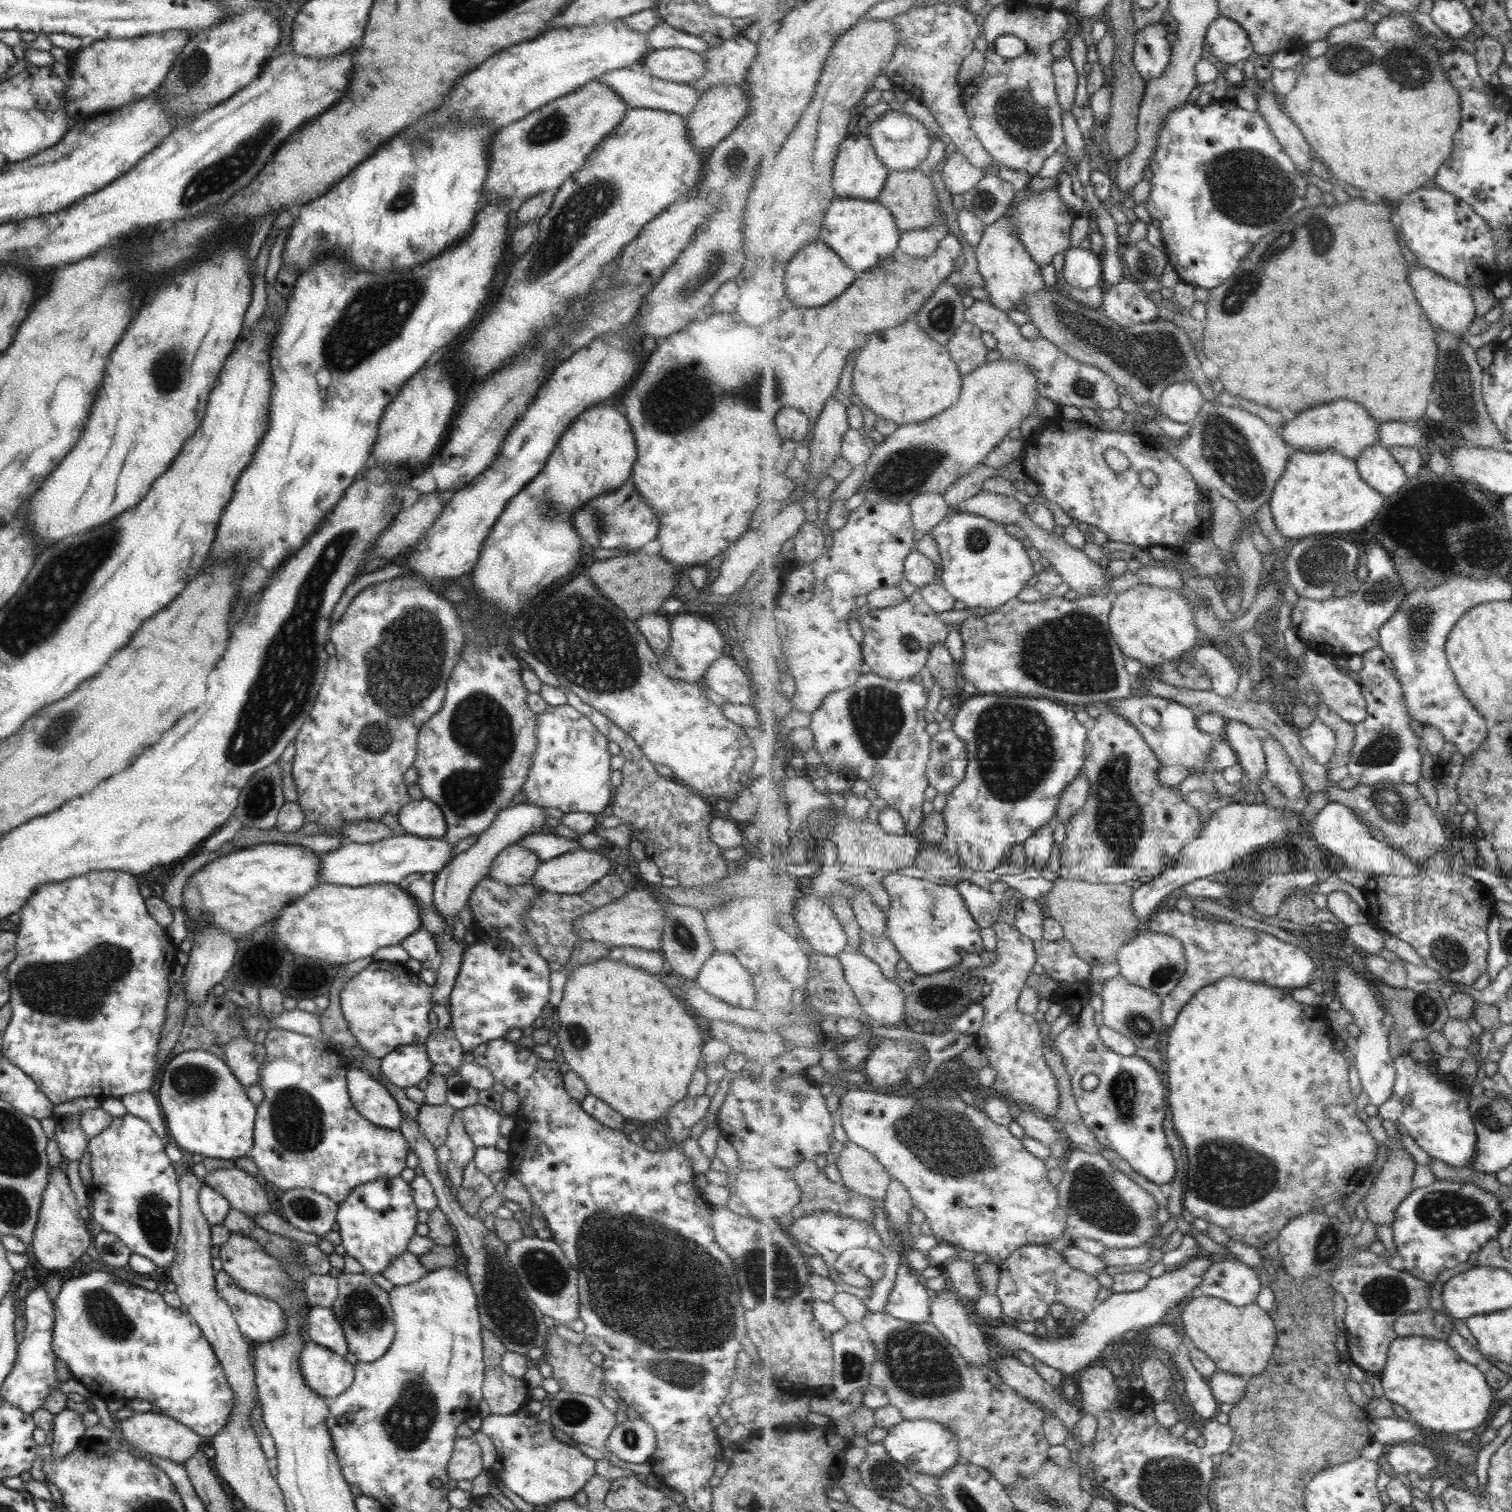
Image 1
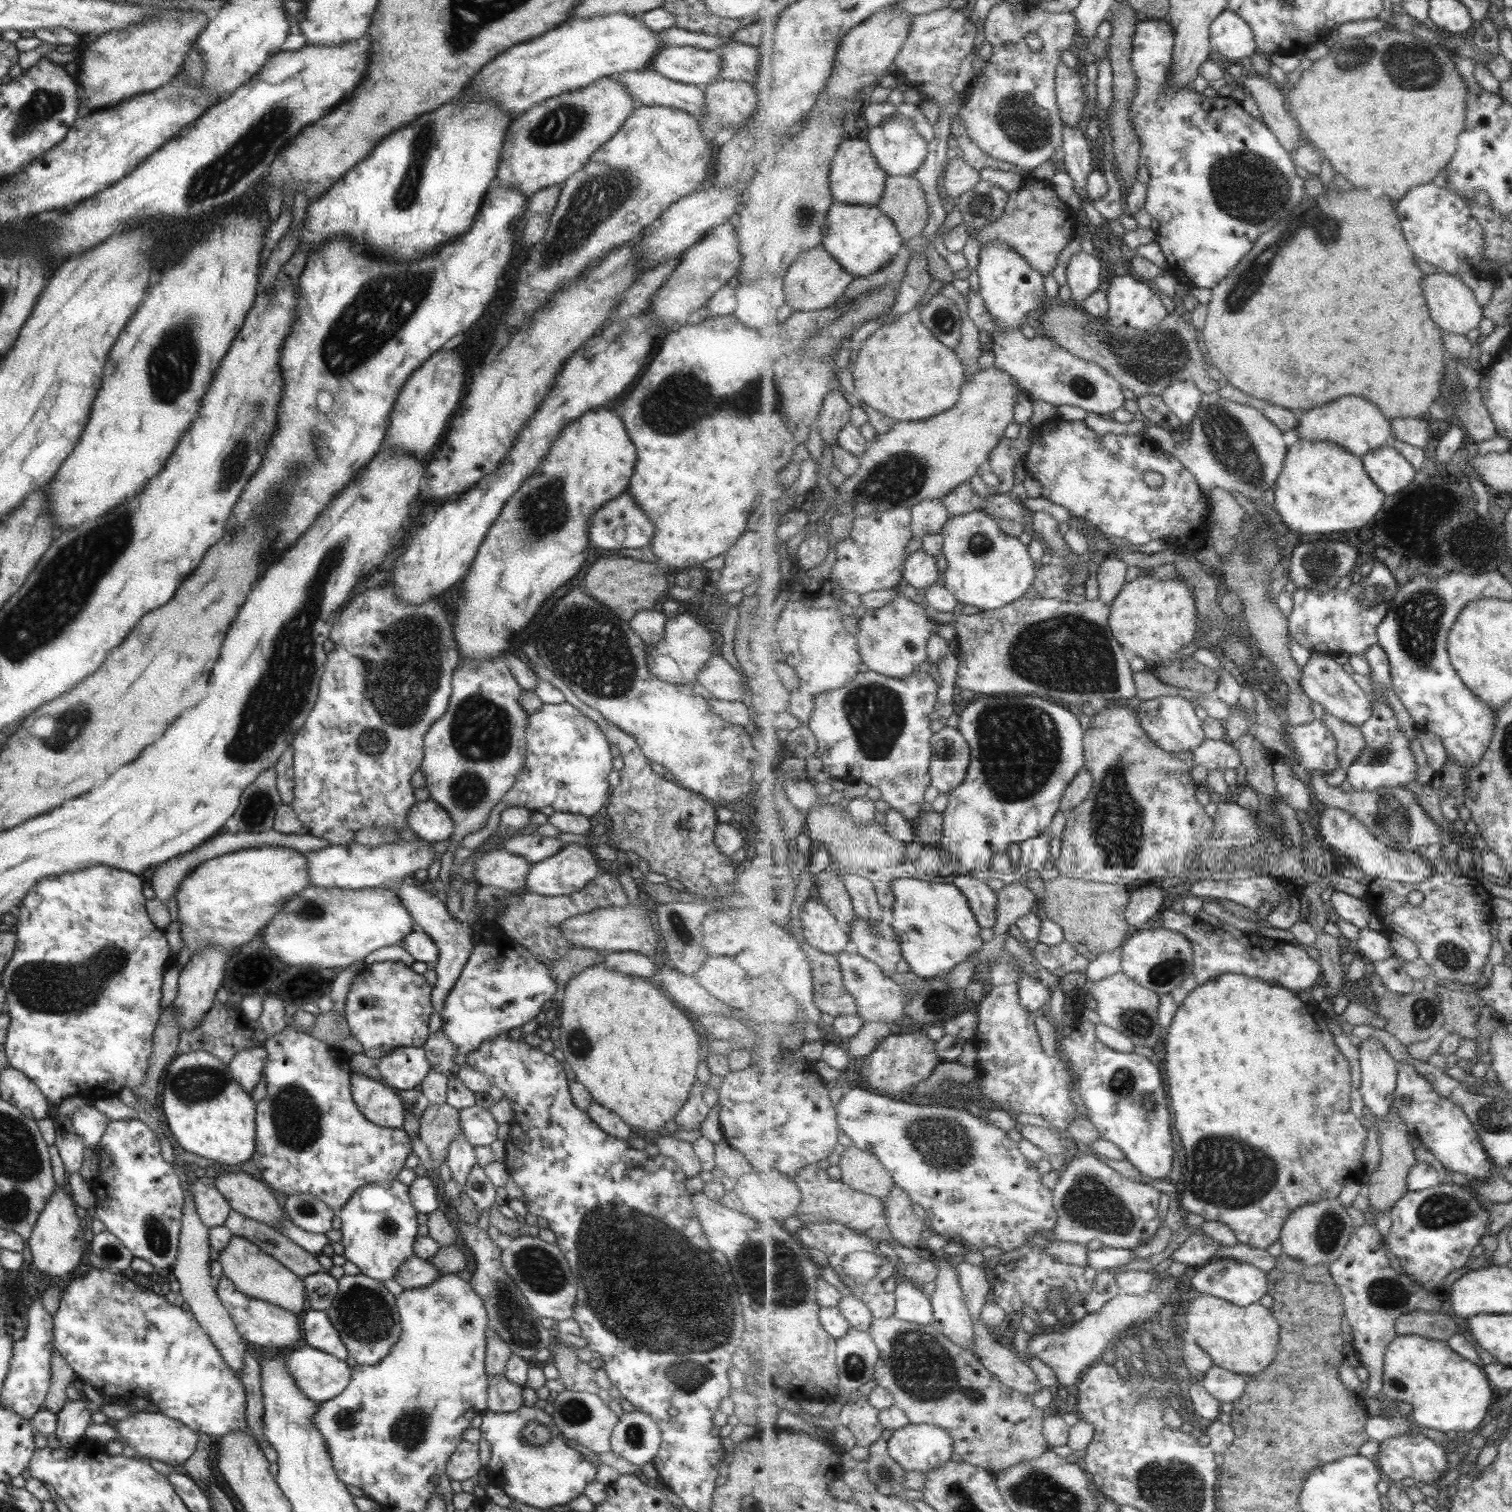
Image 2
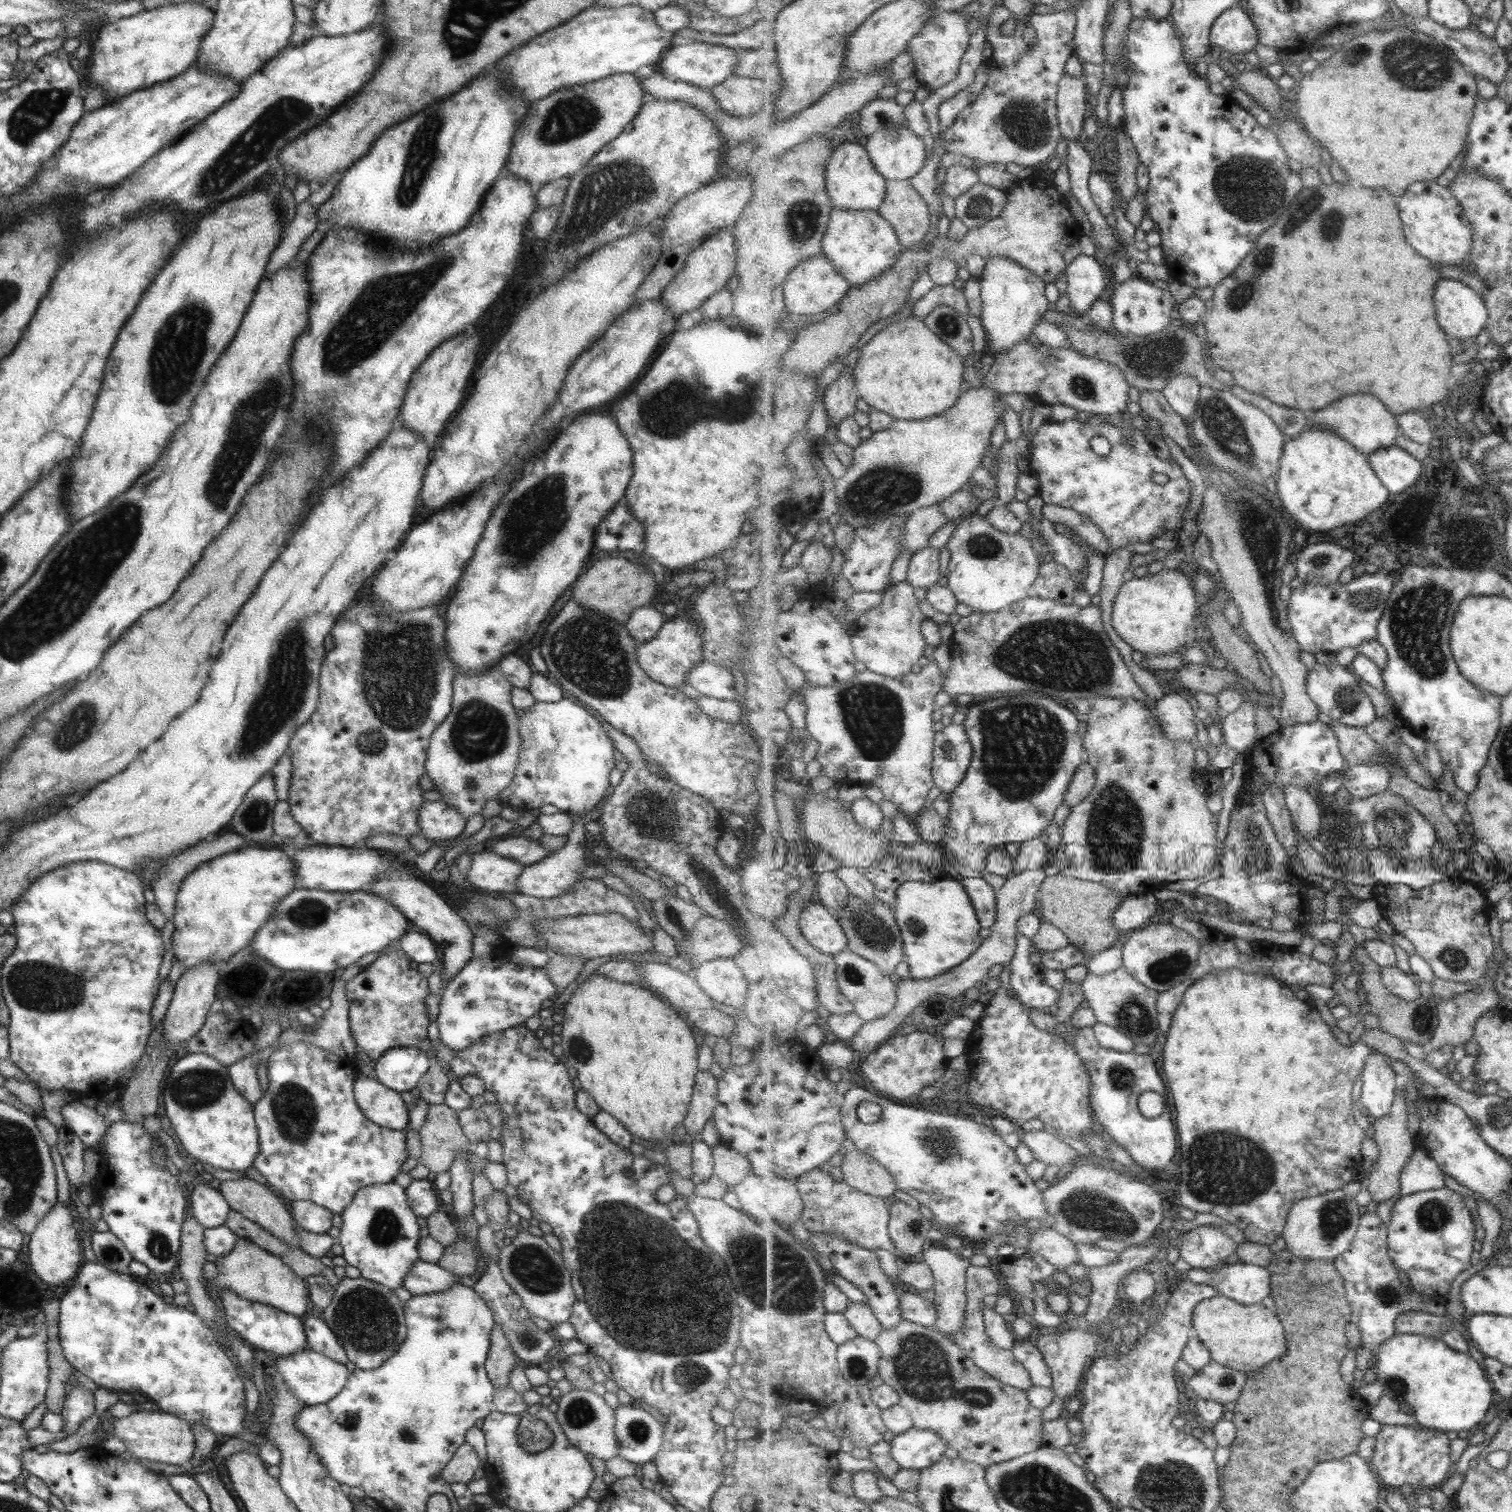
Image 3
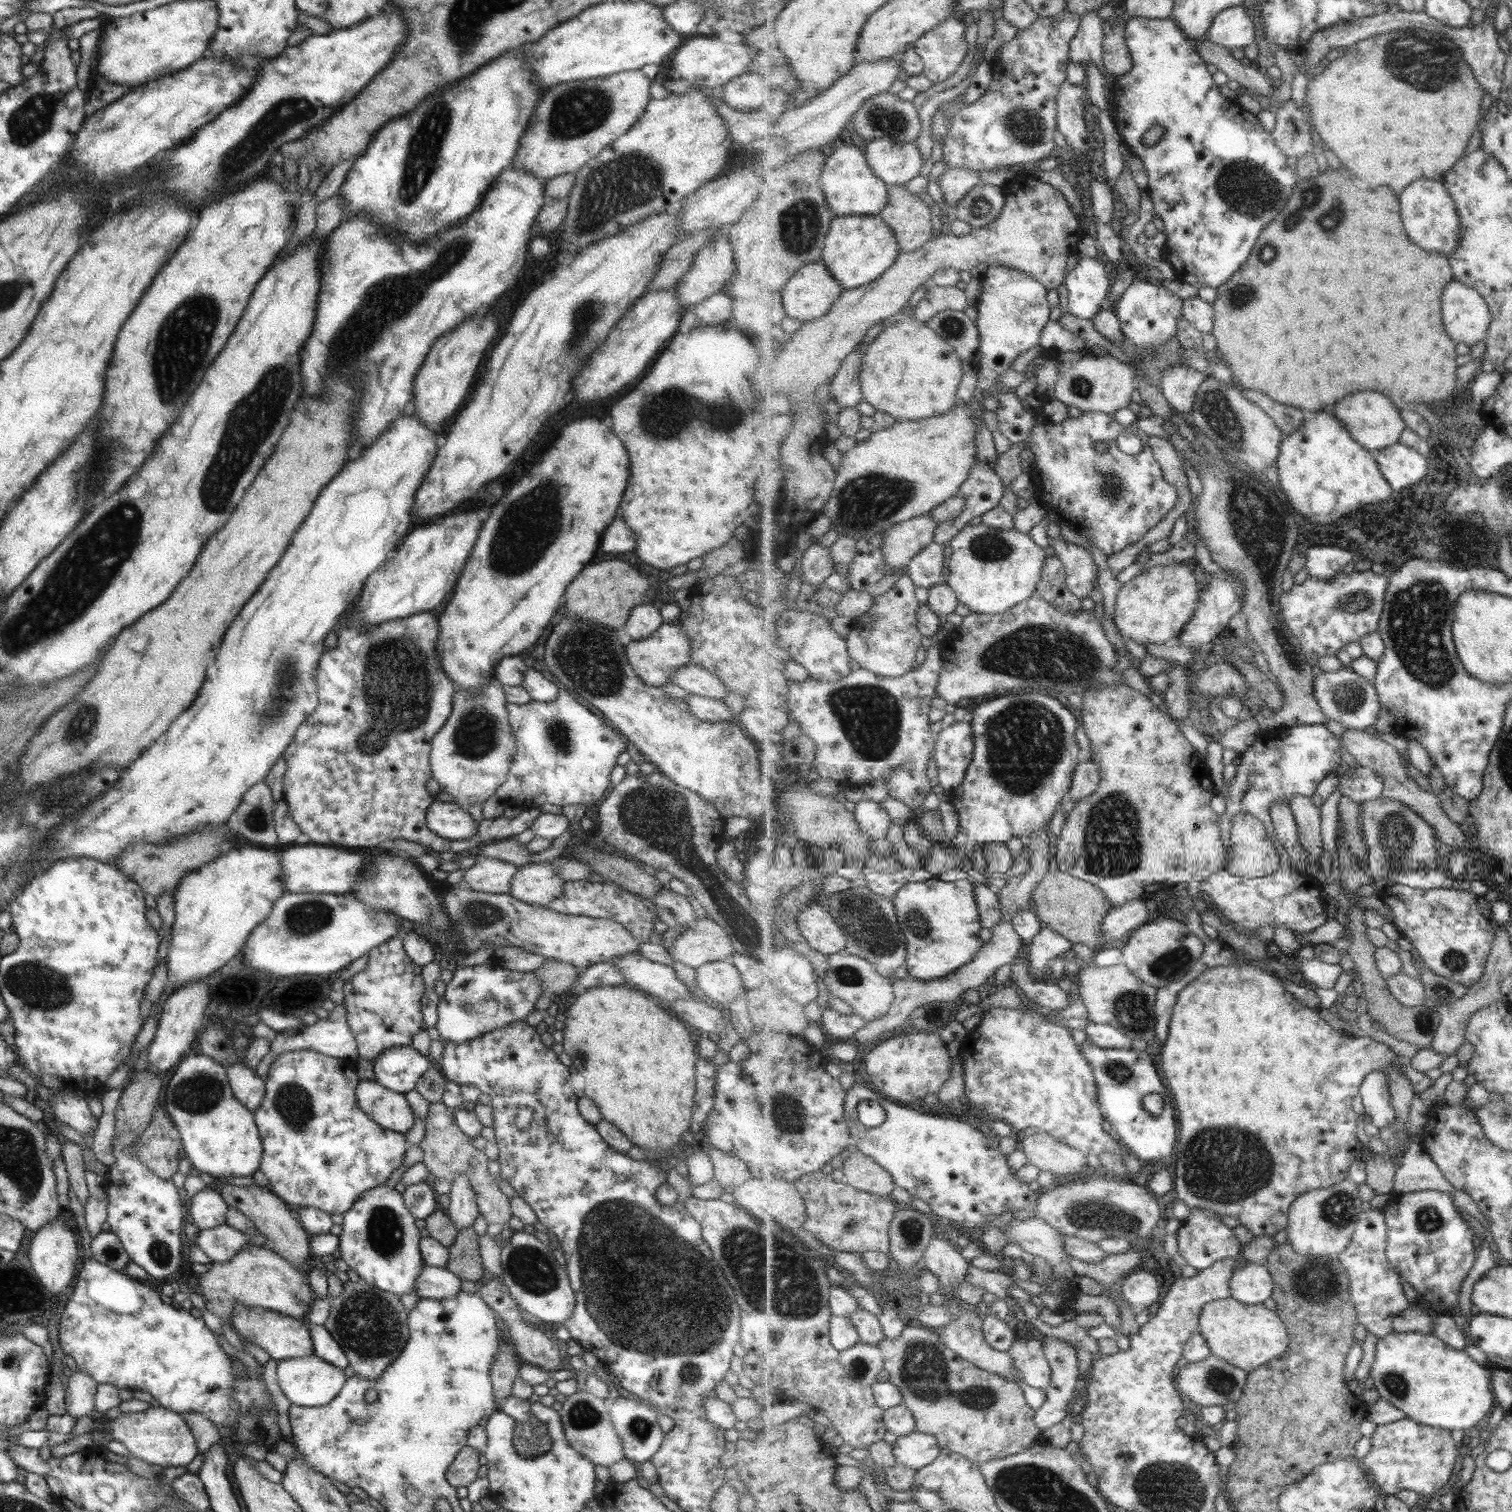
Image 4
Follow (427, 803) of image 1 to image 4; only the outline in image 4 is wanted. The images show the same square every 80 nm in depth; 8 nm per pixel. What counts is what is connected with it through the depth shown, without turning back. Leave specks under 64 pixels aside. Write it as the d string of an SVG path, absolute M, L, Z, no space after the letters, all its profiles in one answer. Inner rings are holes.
M431 801L425 813L426 827L445 840L462 840L475 835L477 823L452 802Z

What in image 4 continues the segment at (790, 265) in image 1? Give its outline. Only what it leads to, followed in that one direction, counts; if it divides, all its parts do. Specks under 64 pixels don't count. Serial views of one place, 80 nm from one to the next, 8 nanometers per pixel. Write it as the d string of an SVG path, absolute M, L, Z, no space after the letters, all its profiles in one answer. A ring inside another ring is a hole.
M824 262L811 263L787 281L785 288L781 291L786 312L779 324L783 327L790 327L823 317L840 300L843 292L844 286L829 272Z

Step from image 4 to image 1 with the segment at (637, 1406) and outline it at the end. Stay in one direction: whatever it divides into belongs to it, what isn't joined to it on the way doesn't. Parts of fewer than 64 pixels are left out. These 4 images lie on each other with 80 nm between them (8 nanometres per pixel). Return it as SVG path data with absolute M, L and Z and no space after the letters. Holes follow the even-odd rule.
M640 1417L615 1425L605 1441L605 1450L629 1464L643 1464L655 1450L655 1433Z

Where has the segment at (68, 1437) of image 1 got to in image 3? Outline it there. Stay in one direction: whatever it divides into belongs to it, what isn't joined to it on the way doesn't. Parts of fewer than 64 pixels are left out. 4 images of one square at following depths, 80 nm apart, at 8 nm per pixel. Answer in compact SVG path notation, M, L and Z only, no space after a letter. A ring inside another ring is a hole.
M81 1385L74 1387L66 1395L60 1415L63 1419L62 1431L67 1434L78 1433L79 1424L93 1414L93 1395Z

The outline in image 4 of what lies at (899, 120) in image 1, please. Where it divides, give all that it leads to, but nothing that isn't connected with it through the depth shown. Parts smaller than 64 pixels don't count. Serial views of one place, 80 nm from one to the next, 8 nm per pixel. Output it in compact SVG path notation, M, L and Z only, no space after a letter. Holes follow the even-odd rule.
M877 138L864 144L865 156L873 172L886 183L905 185L919 176L923 156L917 144L901 144L891 138Z

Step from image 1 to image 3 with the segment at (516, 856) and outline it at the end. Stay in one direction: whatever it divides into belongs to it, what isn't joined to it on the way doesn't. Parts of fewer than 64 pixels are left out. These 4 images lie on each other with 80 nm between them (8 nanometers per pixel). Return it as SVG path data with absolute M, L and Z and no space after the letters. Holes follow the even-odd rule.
M485 850L471 855L470 866L465 874L473 890L487 894L515 892L517 879L524 866Z

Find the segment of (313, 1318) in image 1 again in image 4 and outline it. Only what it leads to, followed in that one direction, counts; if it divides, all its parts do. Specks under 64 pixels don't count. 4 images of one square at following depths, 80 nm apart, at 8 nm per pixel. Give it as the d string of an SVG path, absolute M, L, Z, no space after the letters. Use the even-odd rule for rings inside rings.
M306 1321L306 1327L315 1356L340 1369L348 1365L348 1360L343 1354L341 1347L323 1325L315 1325Z

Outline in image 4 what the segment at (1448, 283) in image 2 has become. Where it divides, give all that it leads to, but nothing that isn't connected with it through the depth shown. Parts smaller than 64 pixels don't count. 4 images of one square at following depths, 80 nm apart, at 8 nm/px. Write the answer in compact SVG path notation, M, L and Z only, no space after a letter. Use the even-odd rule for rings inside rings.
M1449 282L1444 288L1442 308L1443 314L1445 314L1445 328L1455 341L1465 343L1469 348L1472 348L1478 342L1486 340L1489 327L1492 324L1492 311L1480 291L1465 283Z

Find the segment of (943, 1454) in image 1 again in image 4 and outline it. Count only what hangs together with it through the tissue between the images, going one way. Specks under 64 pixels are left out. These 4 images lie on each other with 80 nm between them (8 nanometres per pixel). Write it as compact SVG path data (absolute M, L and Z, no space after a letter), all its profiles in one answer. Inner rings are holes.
M917 1430L907 1436L896 1436L892 1445L898 1462L916 1471L932 1465L941 1454L937 1435Z

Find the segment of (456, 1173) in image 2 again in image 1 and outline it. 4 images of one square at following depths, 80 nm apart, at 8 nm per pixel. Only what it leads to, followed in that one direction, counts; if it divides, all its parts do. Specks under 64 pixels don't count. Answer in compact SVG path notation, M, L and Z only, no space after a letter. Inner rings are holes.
M455 1109L453 1118L449 1120L444 1144L450 1150L450 1160L454 1163L454 1166L463 1170L471 1162L475 1147L465 1133L461 1118L459 1118L459 1112L460 1110Z

